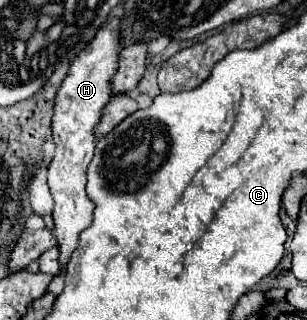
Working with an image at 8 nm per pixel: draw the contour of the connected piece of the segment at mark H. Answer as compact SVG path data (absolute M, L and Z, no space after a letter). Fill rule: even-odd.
M110 16L110 20L100 28L90 44L72 60L72 66L56 94L54 116L52 116L52 136L56 144L56 154L48 166L48 186L54 198L54 236L60 242L60 266L64 268L70 260L78 234L92 224L94 204L86 196L86 170L94 156L96 136L94 128L102 118L102 108L112 98L110 78L118 70L118 52L122 52L122 32L118 16Z

